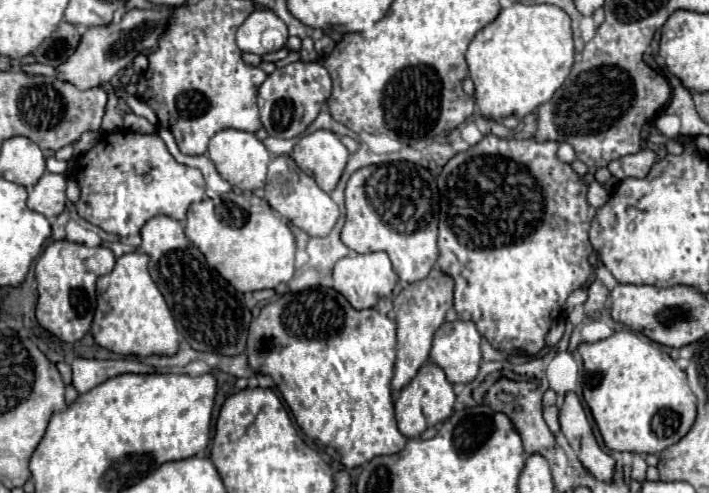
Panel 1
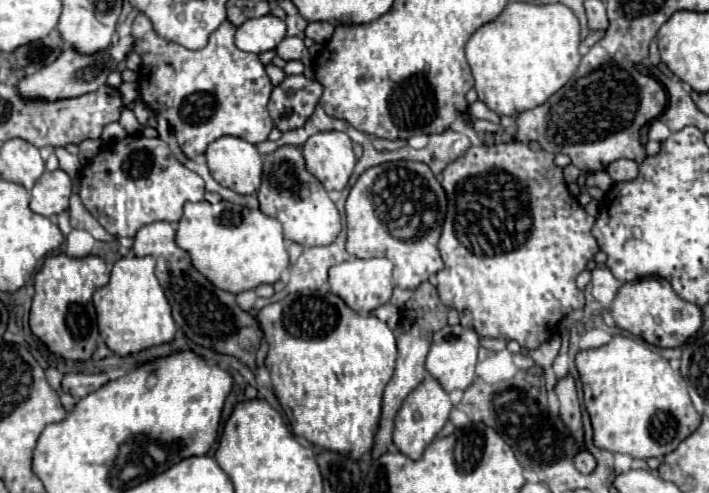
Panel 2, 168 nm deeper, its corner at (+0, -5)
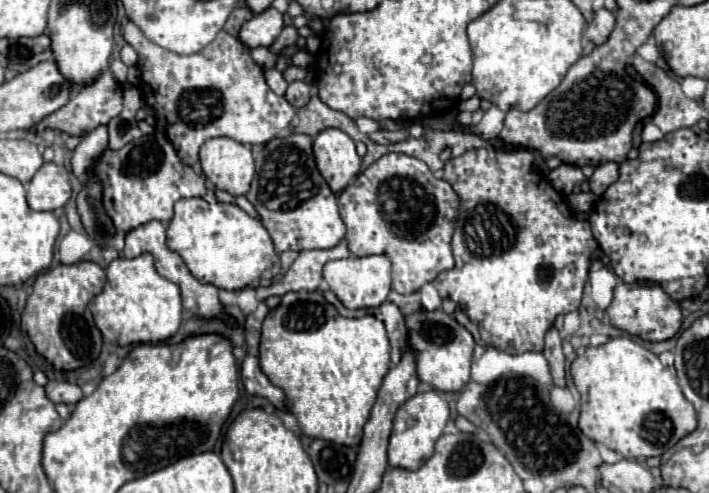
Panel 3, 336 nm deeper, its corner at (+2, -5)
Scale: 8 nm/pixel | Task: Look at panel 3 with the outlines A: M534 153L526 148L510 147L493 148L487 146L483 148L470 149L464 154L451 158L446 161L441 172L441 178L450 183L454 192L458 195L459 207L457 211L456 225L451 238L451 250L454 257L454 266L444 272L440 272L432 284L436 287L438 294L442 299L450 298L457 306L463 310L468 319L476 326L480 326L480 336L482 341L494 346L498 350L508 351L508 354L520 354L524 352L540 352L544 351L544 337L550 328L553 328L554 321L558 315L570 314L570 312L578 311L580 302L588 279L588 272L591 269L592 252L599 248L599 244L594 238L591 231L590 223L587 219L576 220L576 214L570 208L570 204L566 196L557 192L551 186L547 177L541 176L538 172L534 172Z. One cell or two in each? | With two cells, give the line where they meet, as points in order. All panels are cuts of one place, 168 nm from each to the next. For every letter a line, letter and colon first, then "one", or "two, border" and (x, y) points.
A: one

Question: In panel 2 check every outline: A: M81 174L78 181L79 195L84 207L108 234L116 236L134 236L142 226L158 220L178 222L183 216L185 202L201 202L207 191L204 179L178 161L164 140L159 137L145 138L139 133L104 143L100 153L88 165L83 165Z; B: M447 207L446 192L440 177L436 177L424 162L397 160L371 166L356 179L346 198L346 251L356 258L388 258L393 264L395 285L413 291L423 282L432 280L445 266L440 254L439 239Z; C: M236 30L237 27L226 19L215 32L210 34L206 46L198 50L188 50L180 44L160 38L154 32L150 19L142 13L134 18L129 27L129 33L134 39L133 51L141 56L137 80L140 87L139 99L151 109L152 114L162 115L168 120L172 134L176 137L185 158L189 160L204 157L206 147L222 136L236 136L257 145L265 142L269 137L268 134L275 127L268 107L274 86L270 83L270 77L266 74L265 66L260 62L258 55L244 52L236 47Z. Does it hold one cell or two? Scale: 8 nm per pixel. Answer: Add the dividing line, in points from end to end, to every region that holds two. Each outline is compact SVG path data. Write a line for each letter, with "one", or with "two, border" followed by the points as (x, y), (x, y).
A: one
B: one
C: one

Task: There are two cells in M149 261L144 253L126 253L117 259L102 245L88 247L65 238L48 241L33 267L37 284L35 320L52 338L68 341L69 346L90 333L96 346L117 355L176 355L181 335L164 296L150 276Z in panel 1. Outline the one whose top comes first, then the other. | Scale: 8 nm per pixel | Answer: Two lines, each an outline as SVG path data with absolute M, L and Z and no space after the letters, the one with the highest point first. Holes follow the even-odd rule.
M65 238L48 241L33 267L33 275L36 269L36 277L33 276L33 279L37 284L37 304L34 308L34 314L35 320L51 334L52 338L58 337L62 341L68 341L69 346L73 346L75 342L89 333L97 304L97 280L100 276L112 272L116 259L114 253L102 245L88 247L83 243L73 243Z
M126 253L116 259L114 269L97 280L97 304L89 333L96 346L117 355L171 357L178 353L181 335L166 300L148 269L150 257Z

